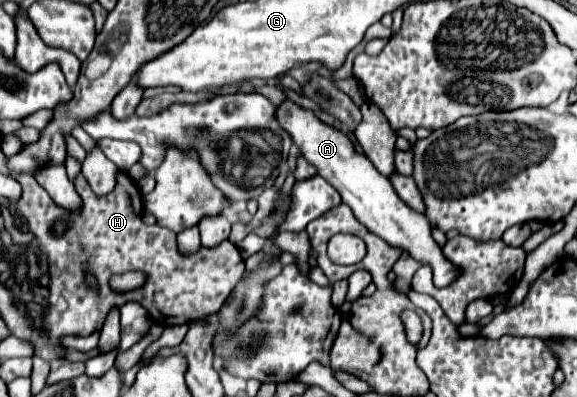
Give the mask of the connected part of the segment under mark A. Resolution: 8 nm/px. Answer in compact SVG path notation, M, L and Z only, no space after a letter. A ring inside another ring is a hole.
M285 99L281 105L277 105L275 117L277 117L277 123L291 135L291 139L299 147L301 155L317 169L317 173L325 181L329 181L329 185L333 185L337 189L343 203L351 207L353 215L371 233L375 233L389 245L403 249L419 263L429 265L433 269L433 283L437 287L451 285L453 279L457 279L461 275L461 269L457 265L453 265L451 261L447 261L441 247L431 237L431 227L429 227L427 217L423 213L417 213L415 209L411 209L397 197L391 181L387 177L383 177L381 173L377 173L373 163L363 153L355 151L355 145L343 131L323 123L315 115L315 111L305 109L291 99Z

